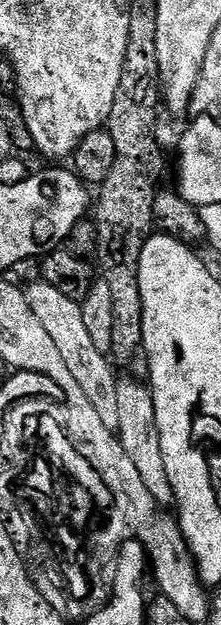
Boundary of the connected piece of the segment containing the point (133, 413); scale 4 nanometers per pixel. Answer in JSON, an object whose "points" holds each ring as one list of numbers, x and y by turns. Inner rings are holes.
{"points":[[130,375,119,377,117,383,117,436,121,447,125,447,125,455,137,466,142,481,149,495,157,499,164,507,175,505,173,487,169,487,169,474,165,472,165,455,163,454,163,435,157,427,157,411,155,410,155,394,150,388,143,386,142,380]]}

